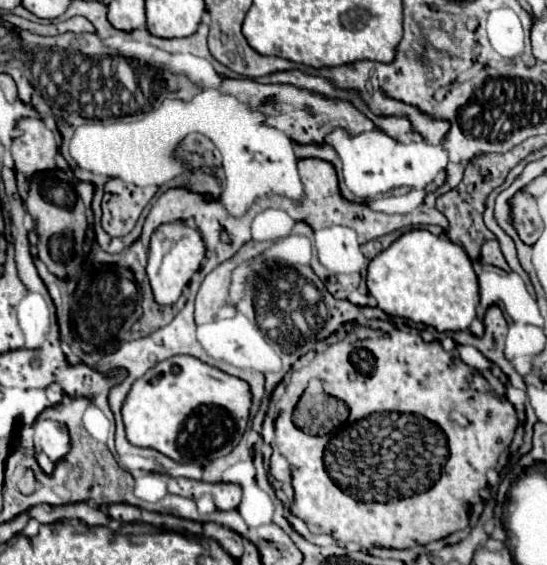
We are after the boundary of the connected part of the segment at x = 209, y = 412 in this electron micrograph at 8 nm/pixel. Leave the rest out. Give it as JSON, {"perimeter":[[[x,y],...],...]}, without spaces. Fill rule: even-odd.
{"perimeter":[[[179,354],[159,362],[133,382],[123,400],[121,416],[127,440],[133,446],[153,448],[181,464],[207,464],[229,454],[241,440],[249,422],[251,390],[241,378]]]}

